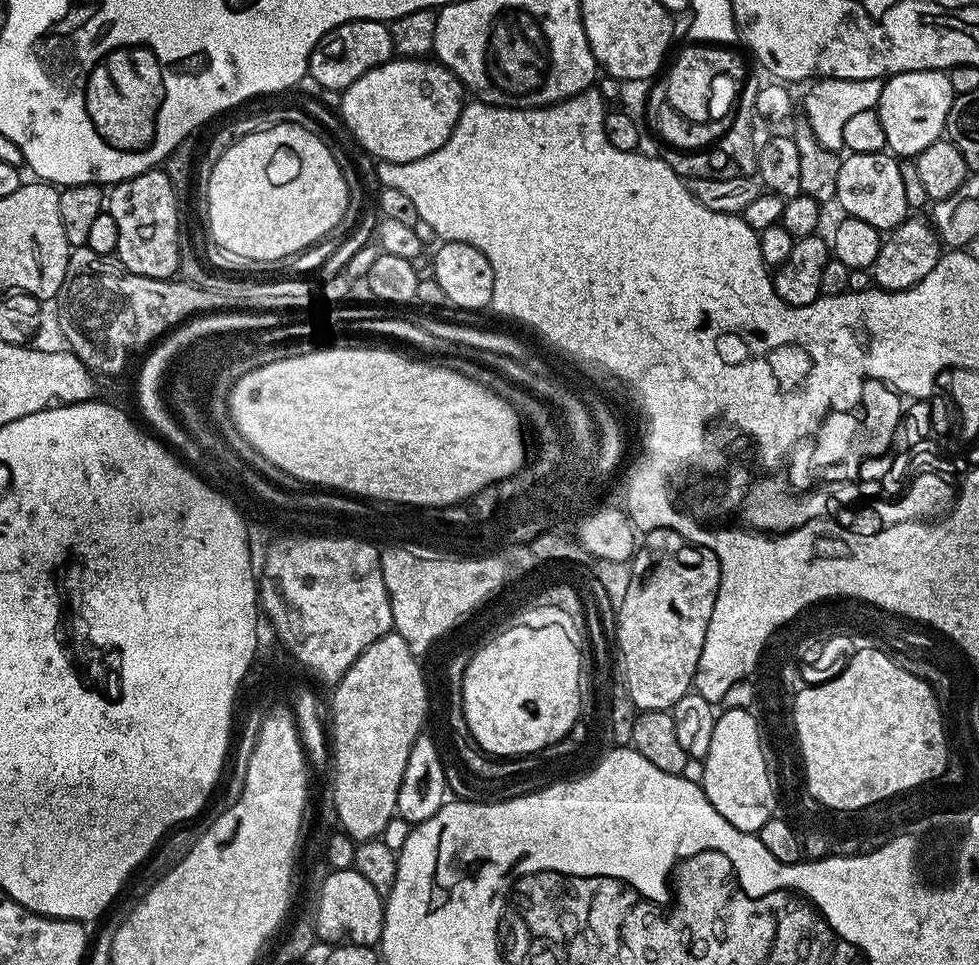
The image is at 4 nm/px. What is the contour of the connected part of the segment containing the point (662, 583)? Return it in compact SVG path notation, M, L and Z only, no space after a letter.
M673 528L654 529L652 532L643 533L642 543L637 547L631 561L632 577L630 586L627 587L626 598L623 599L622 608L616 614L614 625L614 648L620 651L620 668L624 671L622 684L628 691L632 700L632 707L640 712L666 712L678 702L693 687L696 678L698 658L702 658L702 646L706 642L706 626L710 626L710 614L714 614L714 598L718 598L718 586L720 585L720 563L712 551L691 544L682 534L678 534Z

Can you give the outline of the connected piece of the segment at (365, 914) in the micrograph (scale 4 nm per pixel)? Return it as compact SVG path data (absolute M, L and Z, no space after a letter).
M355 867L329 871L325 881L322 882L320 897L318 898L316 935L321 941L333 946L357 944L371 948L379 945L380 935L384 932L385 903L385 897L380 896L378 890L374 890L374 886L370 886L370 882L366 882L366 878L362 878L362 874L356 872Z

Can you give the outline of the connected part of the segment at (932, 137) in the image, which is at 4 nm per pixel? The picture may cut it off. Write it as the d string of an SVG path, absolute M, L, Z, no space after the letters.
M903 72L884 80L882 98L878 98L875 111L886 134L886 148L897 158L914 158L926 146L945 135L954 93L948 72Z

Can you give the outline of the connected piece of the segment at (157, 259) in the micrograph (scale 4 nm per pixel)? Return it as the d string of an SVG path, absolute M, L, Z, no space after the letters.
M154 167L120 184L111 185L106 211L118 225L115 255L126 270L146 278L171 280L179 270L180 212L176 209L178 191L166 172Z

